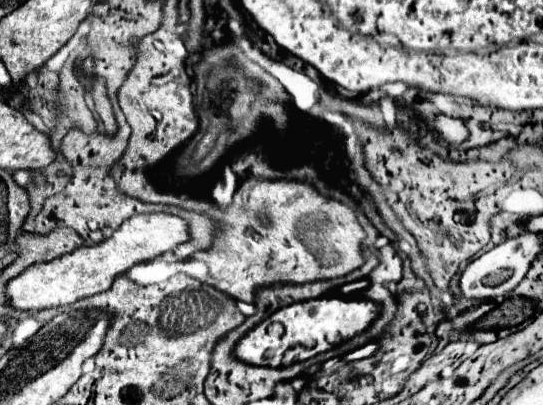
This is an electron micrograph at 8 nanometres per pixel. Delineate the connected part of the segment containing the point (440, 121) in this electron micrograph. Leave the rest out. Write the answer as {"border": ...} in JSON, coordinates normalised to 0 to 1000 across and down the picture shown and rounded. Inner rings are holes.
{"border":[[[805,284],[797,299],[801,328],[827,358],[849,358],[853,348],[864,343],[864,319],[860,299],[845,289],[823,289],[823,284]]]}

